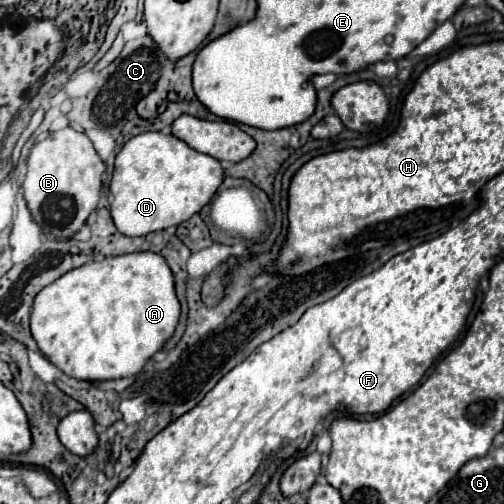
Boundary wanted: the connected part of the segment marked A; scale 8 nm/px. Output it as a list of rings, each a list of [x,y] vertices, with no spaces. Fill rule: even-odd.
[[[136,252],[108,256],[102,262],[90,262],[48,284],[36,298],[30,314],[30,330],[40,352],[64,374],[78,380],[114,380],[136,376],[146,362],[174,334],[180,318],[180,302],[174,290],[174,278],[164,258],[154,252]]]

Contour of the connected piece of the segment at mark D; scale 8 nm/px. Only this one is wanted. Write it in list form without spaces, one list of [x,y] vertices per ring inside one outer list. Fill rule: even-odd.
[[[162,132],[138,134],[116,156],[110,182],[110,212],[114,224],[124,236],[146,236],[178,226],[210,202],[222,180],[224,170],[216,158],[192,150],[176,136]]]

